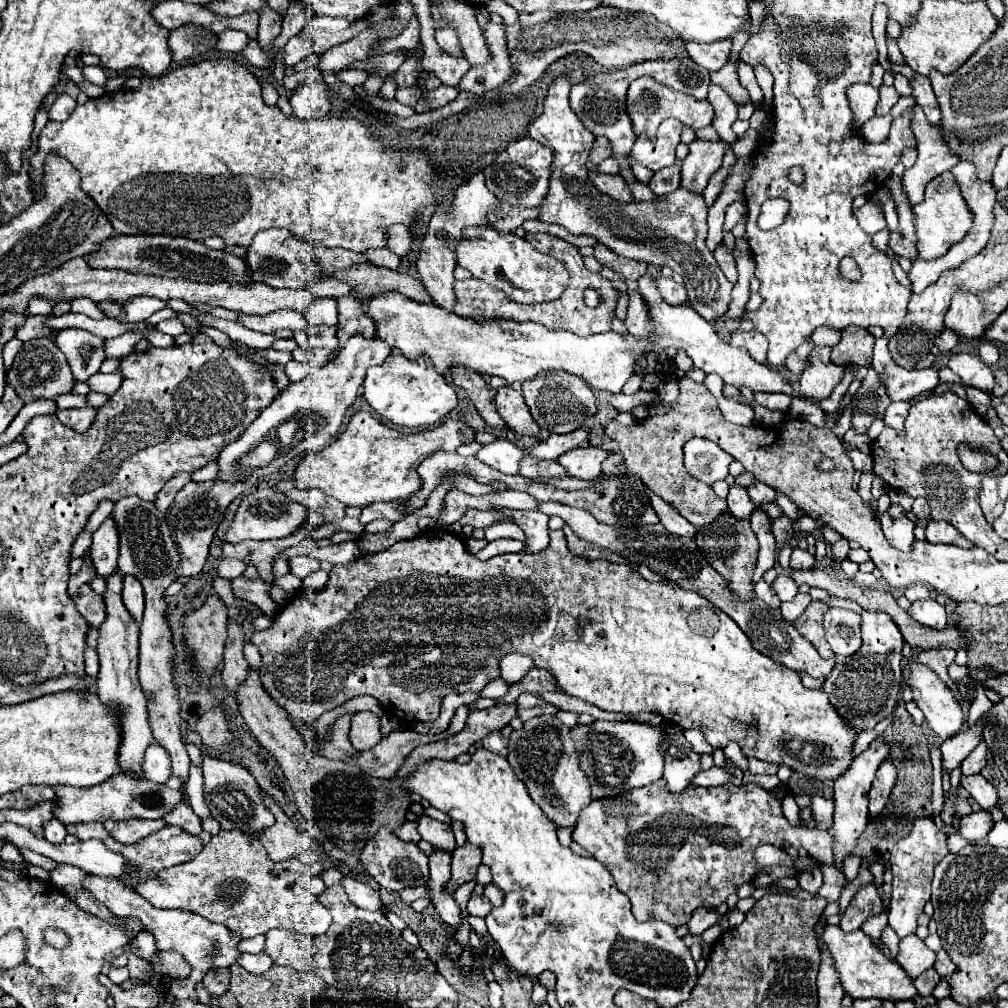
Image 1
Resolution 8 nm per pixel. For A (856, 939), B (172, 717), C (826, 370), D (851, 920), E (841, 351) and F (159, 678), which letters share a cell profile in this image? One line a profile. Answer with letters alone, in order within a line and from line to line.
A
B F
C
D
E

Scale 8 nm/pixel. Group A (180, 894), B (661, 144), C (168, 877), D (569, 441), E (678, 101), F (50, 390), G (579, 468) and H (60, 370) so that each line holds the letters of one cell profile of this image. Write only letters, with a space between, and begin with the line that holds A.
A C
B
D
E
F H
G

